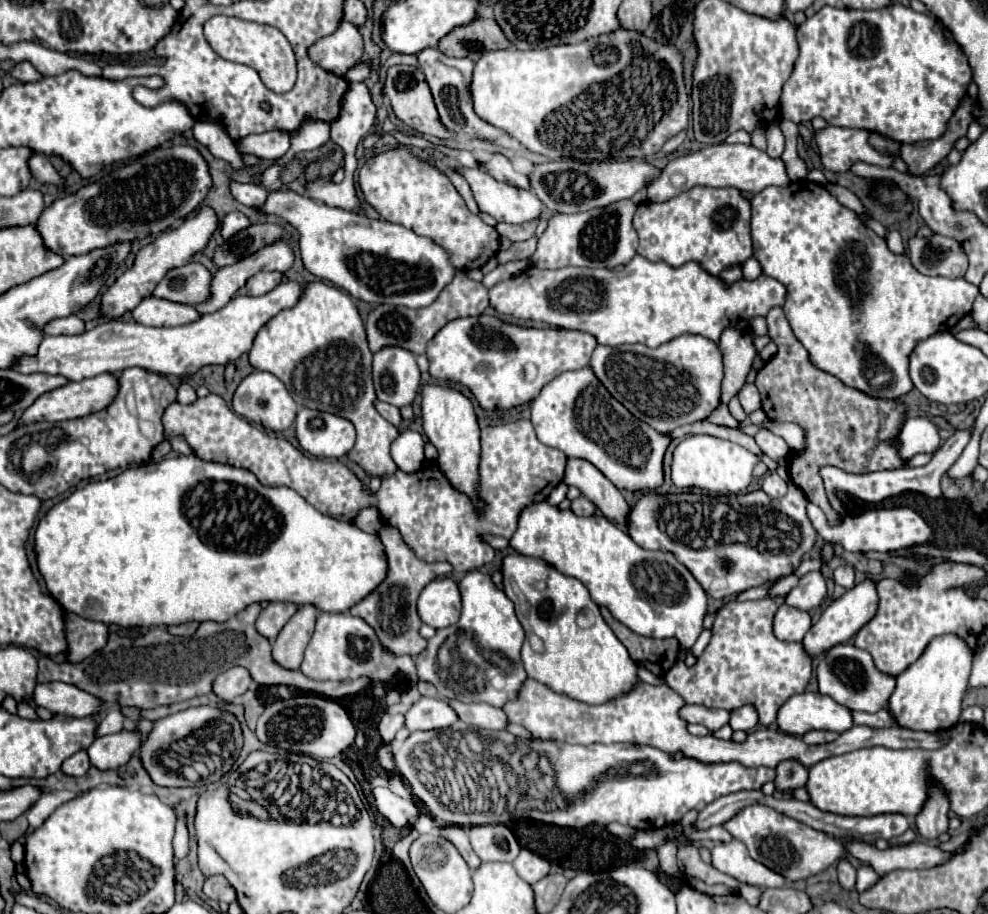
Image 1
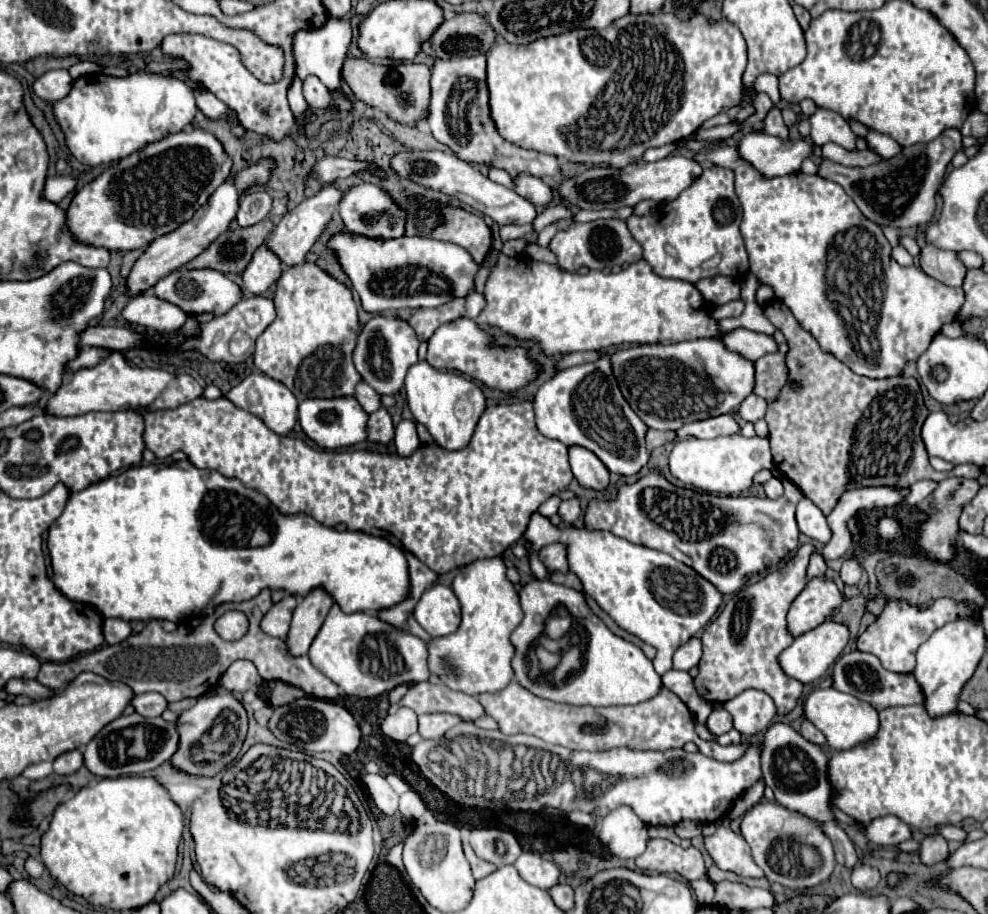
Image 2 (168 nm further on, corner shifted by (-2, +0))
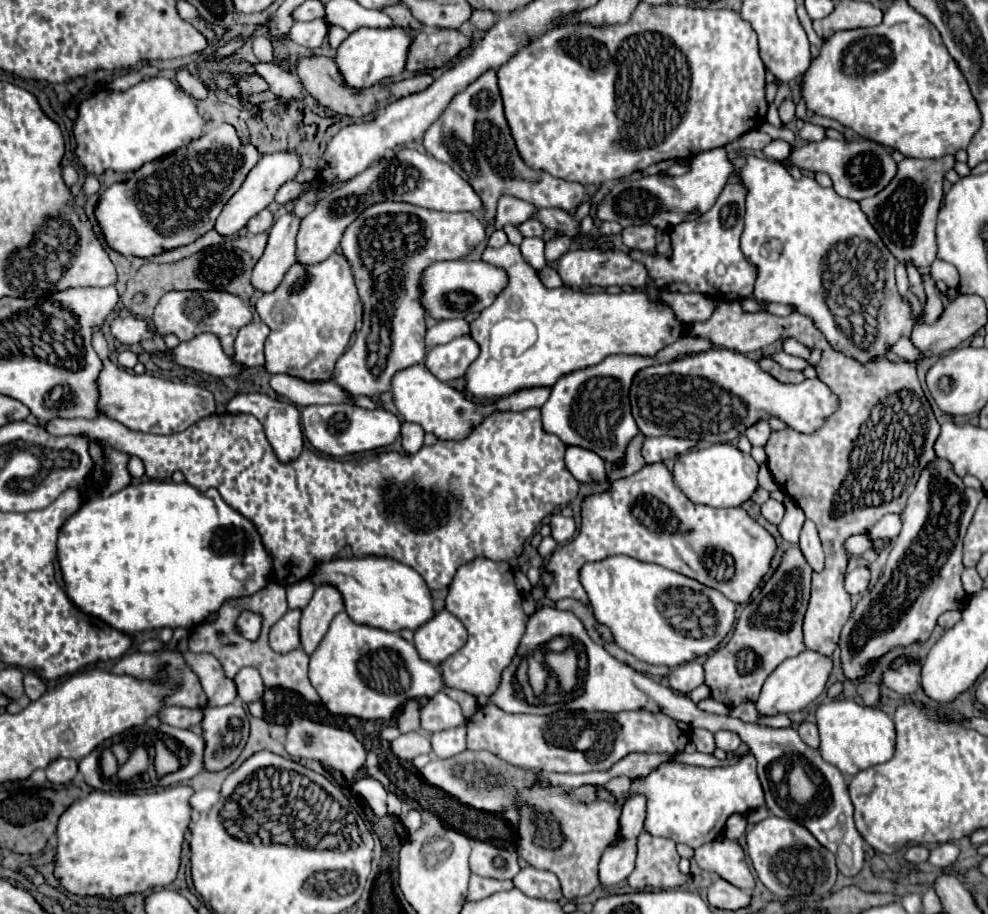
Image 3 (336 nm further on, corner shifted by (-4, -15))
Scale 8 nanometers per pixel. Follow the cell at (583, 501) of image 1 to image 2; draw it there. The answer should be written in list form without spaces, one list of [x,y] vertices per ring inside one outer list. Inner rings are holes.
[[[577,497],[561,503],[561,507],[559,507],[559,517],[561,517],[563,523],[573,523],[573,521],[577,521],[579,515],[581,515],[581,507],[579,507],[579,499],[577,499]]]

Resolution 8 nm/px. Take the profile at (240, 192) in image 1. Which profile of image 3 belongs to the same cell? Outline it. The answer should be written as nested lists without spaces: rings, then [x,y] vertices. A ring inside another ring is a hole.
[[[261,210],[257,216],[253,216],[249,222],[247,222],[247,232],[249,234],[261,234],[261,232],[267,232],[273,224],[273,214],[269,210]]]

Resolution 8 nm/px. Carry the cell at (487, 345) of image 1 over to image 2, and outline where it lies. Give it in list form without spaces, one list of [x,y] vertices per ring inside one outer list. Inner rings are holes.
[[[459,317],[451,323],[441,325],[431,335],[429,349],[427,349],[427,363],[441,371],[465,373],[469,377],[483,381],[487,387],[501,389],[501,391],[517,391],[517,389],[525,387],[527,383],[531,383],[539,373],[539,365],[533,365],[527,359],[525,349],[521,349],[521,347],[517,347],[517,349],[489,347],[489,337],[485,335],[485,331],[481,331],[473,319],[465,319],[465,317]]]

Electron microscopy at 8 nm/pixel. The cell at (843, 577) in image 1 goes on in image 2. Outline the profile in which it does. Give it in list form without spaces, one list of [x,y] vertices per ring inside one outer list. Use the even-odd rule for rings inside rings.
[[[847,559],[843,565],[841,565],[841,579],[843,579],[843,583],[845,585],[857,585],[859,583],[859,579],[861,579],[861,573],[863,573],[863,569],[861,569],[861,565],[859,565],[859,561],[857,559]]]

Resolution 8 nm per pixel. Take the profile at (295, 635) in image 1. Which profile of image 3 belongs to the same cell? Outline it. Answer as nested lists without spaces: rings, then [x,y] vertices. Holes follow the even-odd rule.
[[[319,586],[311,598],[311,602],[303,608],[301,616],[301,648],[307,656],[315,652],[319,642],[323,640],[331,620],[343,610],[343,598],[333,586]]]

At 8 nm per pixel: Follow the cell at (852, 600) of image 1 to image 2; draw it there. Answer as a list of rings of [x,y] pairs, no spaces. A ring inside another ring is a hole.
[[[829,619],[829,621],[821,623],[819,627],[815,627],[813,631],[803,633],[801,637],[797,637],[797,639],[793,641],[793,645],[789,645],[789,647],[781,653],[779,665],[781,665],[781,669],[783,669],[785,675],[801,681],[803,685],[813,683],[813,681],[817,681],[819,677],[823,677],[823,675],[827,673],[827,669],[829,669],[829,667],[835,663],[835,659],[841,655],[841,651],[843,651],[843,647],[847,645],[847,641],[849,641],[849,631],[847,631],[847,627]]]

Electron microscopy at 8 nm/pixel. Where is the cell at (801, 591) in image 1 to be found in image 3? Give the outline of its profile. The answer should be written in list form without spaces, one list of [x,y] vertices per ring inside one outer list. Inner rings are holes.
[[[811,520],[805,522],[803,530],[801,530],[801,540],[799,546],[803,550],[803,556],[807,558],[807,564],[815,570],[821,572],[825,568],[825,558],[823,558],[823,550],[821,550],[821,542],[817,536],[817,528]]]

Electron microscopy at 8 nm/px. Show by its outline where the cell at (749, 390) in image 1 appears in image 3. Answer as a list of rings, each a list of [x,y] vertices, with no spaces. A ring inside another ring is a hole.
[[[759,420],[745,430],[745,436],[749,438],[749,442],[753,446],[765,446],[765,442],[769,440],[769,434],[771,434],[771,428],[769,428],[767,420]]]

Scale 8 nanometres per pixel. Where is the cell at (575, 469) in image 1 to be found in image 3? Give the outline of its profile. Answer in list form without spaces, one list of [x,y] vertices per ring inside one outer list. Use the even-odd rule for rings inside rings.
[[[567,448],[565,464],[567,470],[575,476],[575,480],[583,484],[603,484],[607,480],[605,462],[599,456],[595,456],[595,452],[587,452],[585,448]]]

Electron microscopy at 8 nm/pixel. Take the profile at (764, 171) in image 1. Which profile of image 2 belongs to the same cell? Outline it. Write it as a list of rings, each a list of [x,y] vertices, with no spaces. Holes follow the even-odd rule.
[[[763,131],[747,133],[739,143],[739,153],[767,177],[797,173],[801,161],[813,153],[809,139],[779,139]]]

